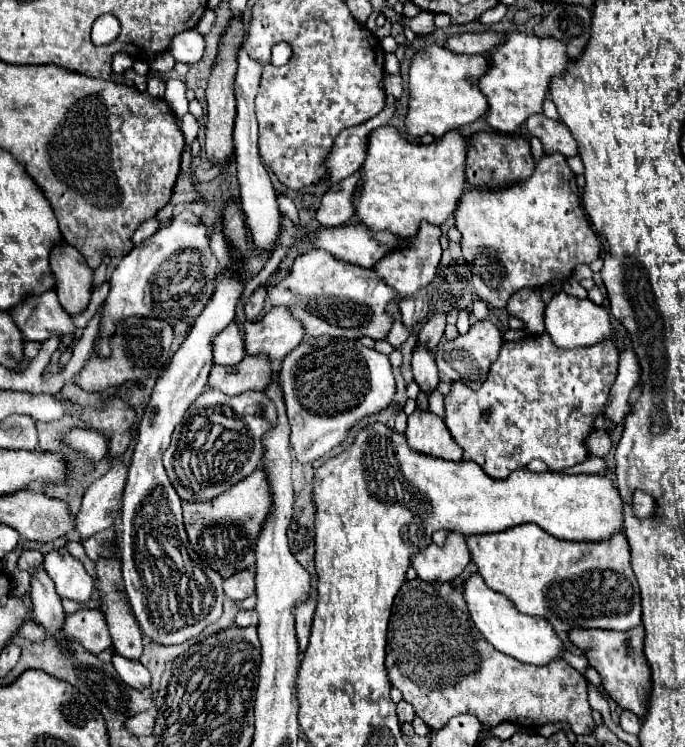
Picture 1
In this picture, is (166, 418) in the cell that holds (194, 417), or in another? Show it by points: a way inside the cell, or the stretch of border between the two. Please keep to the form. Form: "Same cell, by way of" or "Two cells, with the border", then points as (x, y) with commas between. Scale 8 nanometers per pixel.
Two cells, with the border (169, 446), (174, 429), (177, 429), (179, 422), (182, 422), (184, 413), (190, 408), (195, 398), (198, 398), (198, 395), (204, 392)

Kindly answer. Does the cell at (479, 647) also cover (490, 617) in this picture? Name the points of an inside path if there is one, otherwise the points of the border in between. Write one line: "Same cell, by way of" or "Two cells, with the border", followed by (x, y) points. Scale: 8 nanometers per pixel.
Two cells, with the border (464, 588), (464, 597), (468, 611), (476, 627), (498, 651), (510, 655), (510, 657), (514, 657), (517, 660)

